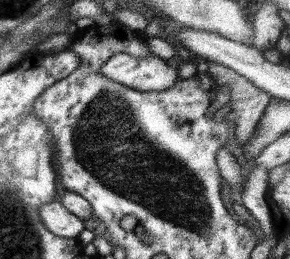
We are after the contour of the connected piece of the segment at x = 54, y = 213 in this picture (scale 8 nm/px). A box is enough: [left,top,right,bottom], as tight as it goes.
[39,200,88,238]

